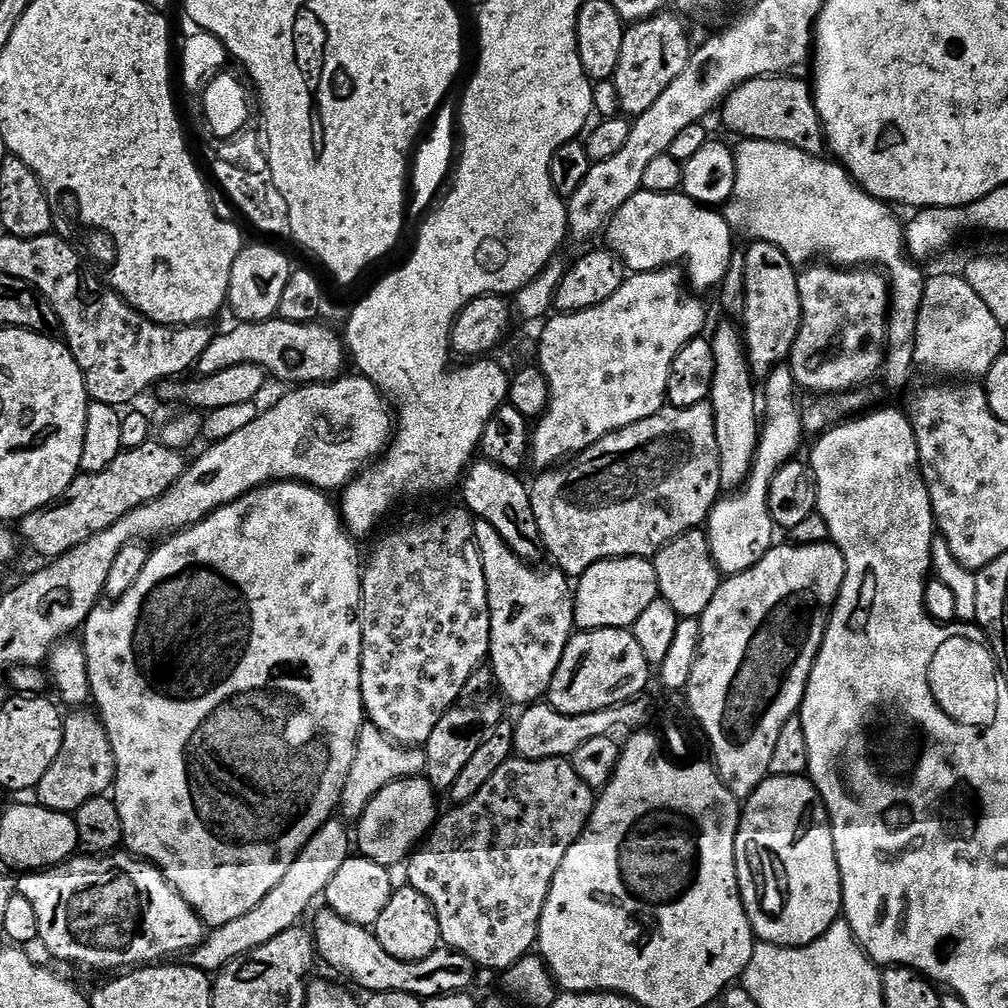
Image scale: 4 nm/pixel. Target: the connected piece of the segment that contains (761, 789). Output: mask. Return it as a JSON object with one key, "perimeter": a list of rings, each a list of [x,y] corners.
{"perimeter":[[[807,775],[803,776],[773,776],[763,780],[752,791],[751,796],[743,801],[740,814],[740,828],[736,832],[736,873],[738,874],[738,886],[740,897],[744,903],[744,909],[748,911],[748,921],[752,923],[752,931],[757,941],[766,944],[779,944],[782,948],[804,948],[807,944],[813,944],[818,938],[822,938],[830,930],[832,924],[841,919],[844,907],[844,891],[840,881],[840,867],[834,850],[834,834],[832,823],[828,821],[828,811],[819,790],[812,785]]]}

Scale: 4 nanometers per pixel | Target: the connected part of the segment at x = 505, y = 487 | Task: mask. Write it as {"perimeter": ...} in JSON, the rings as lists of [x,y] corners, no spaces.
{"perimeter":[[[481,459],[479,462],[473,463],[462,477],[462,489],[464,488],[464,500],[462,500],[462,502],[476,520],[490,522],[490,526],[494,526],[494,530],[498,530],[500,537],[503,538],[523,560],[536,562],[536,559],[538,559],[540,555],[545,555],[544,539],[538,530],[538,522],[534,518],[532,494],[529,485],[527,483],[524,485],[516,476],[519,475],[517,475],[515,471],[499,468],[497,464],[493,464],[491,460]]]}

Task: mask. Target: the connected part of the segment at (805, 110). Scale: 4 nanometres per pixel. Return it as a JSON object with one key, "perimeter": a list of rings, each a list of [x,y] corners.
{"perimeter":[[[759,76],[739,84],[722,101],[724,122],[732,130],[741,132],[744,138],[773,140],[775,144],[789,144],[804,152],[823,153],[826,148],[824,123],[816,109],[814,92],[800,80],[787,76]]]}

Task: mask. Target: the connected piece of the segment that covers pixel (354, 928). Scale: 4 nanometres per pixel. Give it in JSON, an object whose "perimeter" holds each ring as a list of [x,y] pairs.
{"perimeter":[[[324,910],[324,913],[317,918],[316,928],[314,927],[314,939],[319,959],[321,961],[324,959],[326,963],[333,964],[334,967],[341,968],[344,972],[349,972],[365,988],[365,993],[368,994],[409,992],[412,996],[431,998],[451,994],[452,986],[458,986],[458,992],[467,993],[471,984],[476,980],[476,972],[478,973],[477,965],[473,964],[470,958],[466,958],[460,952],[451,950],[437,950],[431,952],[425,960],[415,962],[394,958],[390,954],[386,954],[386,950],[382,950],[378,938],[369,929],[346,922],[337,912],[331,910]]]}

